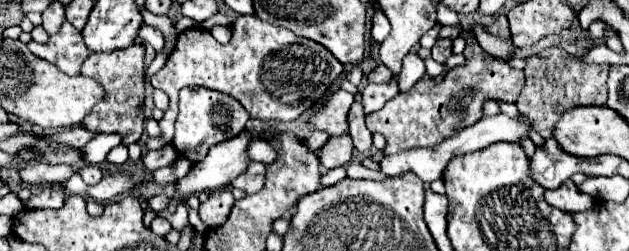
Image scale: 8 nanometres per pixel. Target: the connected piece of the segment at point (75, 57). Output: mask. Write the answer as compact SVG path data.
M64 21L62 29L56 35L52 35L46 45L30 41L28 49L36 57L54 63L66 75L80 75L80 65L90 55L88 47L84 45L84 39L80 37L80 31L72 29L68 21Z

